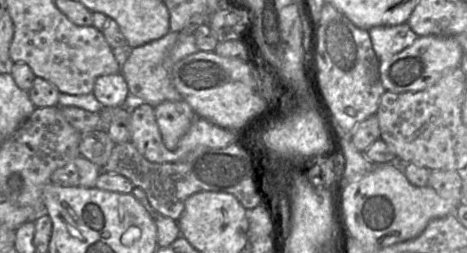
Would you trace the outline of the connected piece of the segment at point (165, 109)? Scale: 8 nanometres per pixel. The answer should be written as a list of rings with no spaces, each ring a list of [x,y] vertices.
[[[185,100],[164,101],[154,107],[154,114],[163,144],[169,150],[178,147],[180,139],[197,117]]]

